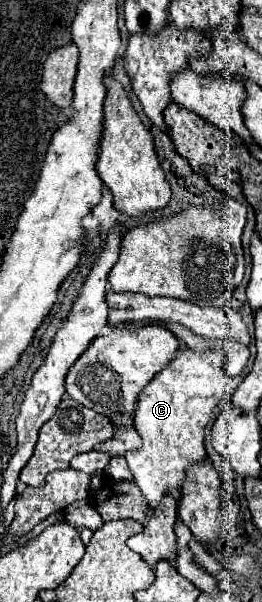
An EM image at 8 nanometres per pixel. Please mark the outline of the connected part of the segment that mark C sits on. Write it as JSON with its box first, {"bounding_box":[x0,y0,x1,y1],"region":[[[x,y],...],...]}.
{"bounding_box":[127,347,233,507],"region":[[[181,347],[175,355],[175,359],[157,373],[151,383],[145,387],[145,393],[139,395],[137,403],[137,419],[135,429],[143,439],[141,451],[133,451],[133,455],[127,455],[127,465],[135,477],[137,487],[143,491],[149,507],[157,507],[165,495],[179,495],[183,489],[185,473],[193,463],[201,463],[207,459],[205,451],[205,425],[211,419],[213,407],[233,391],[233,379],[225,371],[225,353],[219,349],[197,353],[189,351],[187,347]]]}

